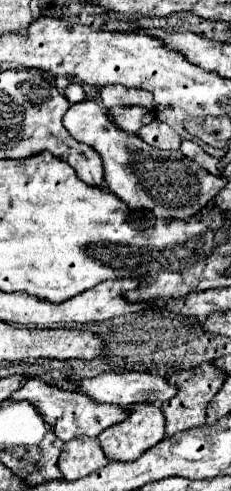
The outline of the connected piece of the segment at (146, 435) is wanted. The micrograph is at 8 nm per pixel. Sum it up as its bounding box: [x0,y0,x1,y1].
[97,404,165,462]

